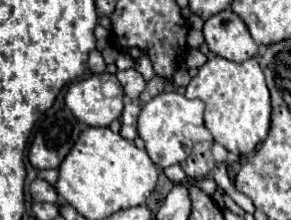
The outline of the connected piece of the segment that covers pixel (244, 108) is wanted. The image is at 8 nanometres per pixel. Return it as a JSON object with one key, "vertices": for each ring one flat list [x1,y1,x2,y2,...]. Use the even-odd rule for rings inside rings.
{"vertices":[[222,56,210,58,186,86,186,98,198,98,206,104,204,124,218,144,232,154,252,152,270,132,272,102,264,80,264,72,256,58,232,62]]}

